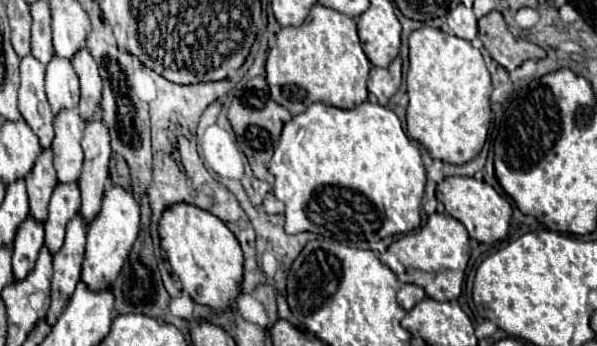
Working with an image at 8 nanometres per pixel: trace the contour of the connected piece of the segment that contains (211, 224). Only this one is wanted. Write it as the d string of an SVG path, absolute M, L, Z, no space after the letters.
M174 203L164 209L158 223L160 247L166 251L174 275L180 279L184 291L202 305L214 311L224 311L238 297L242 281L242 251L234 233L208 211L190 203Z

